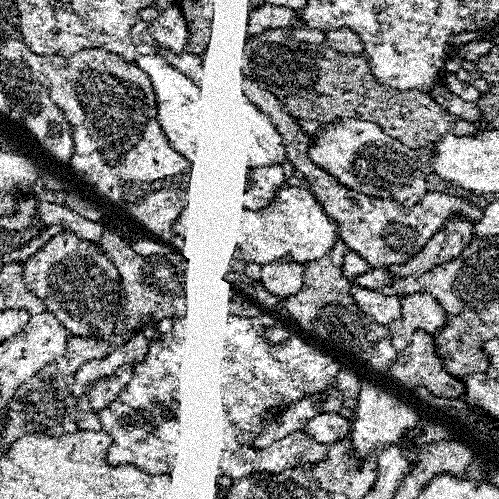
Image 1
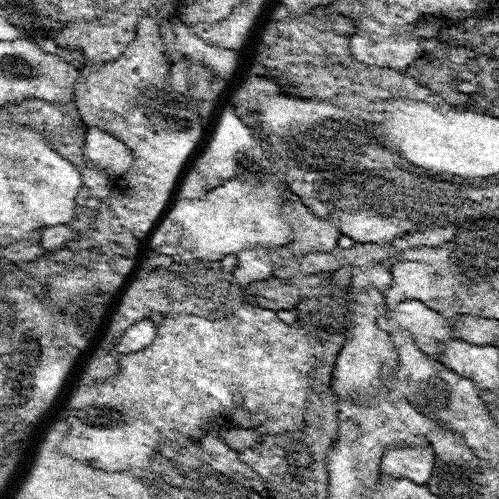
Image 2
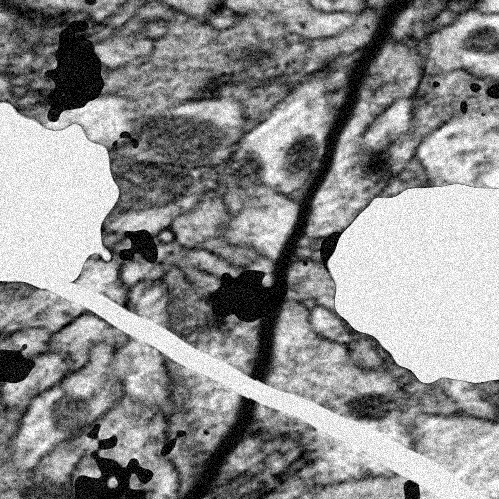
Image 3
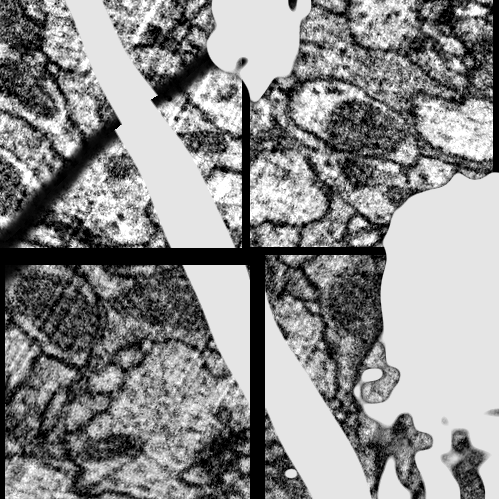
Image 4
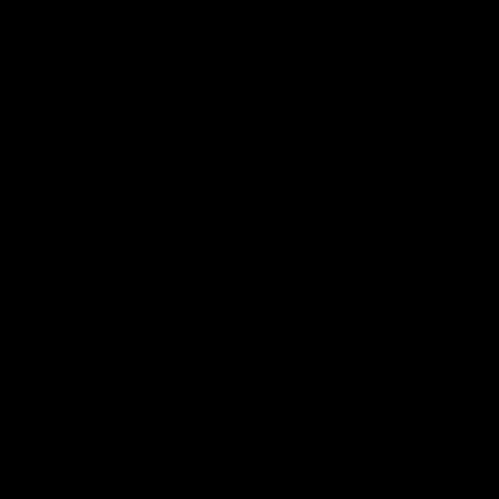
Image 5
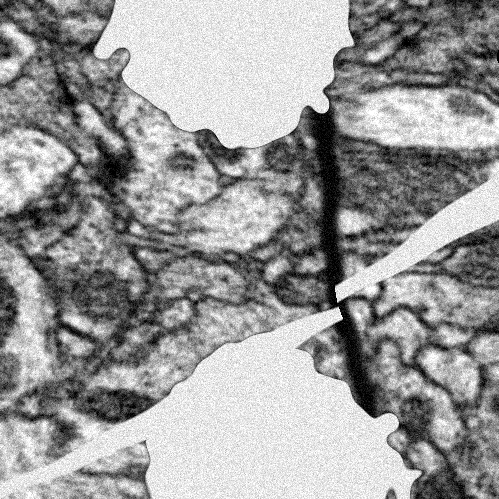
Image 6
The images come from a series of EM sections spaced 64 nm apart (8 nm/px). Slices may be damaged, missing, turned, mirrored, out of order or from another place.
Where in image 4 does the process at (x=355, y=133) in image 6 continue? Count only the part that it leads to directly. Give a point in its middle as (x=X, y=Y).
(x=485, y=129)

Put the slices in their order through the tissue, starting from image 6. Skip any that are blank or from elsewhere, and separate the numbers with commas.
6, 3, 2, 4, 1

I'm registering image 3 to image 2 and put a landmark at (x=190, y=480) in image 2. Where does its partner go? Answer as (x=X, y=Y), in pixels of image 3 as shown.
(x=271, y=483)

